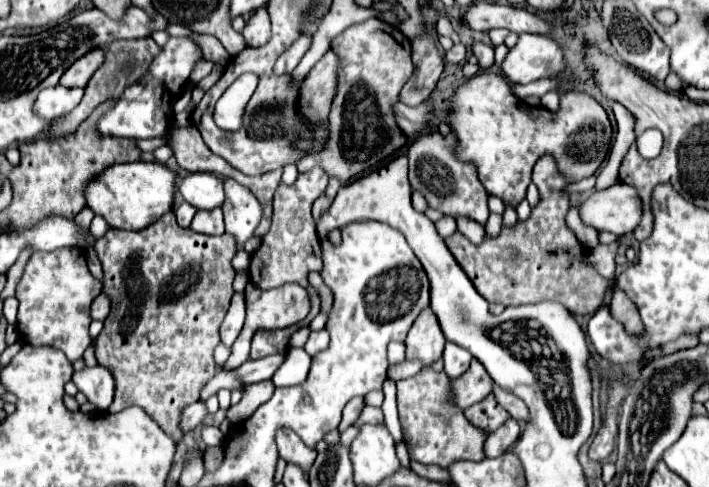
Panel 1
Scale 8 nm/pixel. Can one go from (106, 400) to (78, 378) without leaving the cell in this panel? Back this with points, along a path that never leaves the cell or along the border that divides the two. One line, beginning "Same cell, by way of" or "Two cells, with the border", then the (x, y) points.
Same cell, by way of (97, 400)

